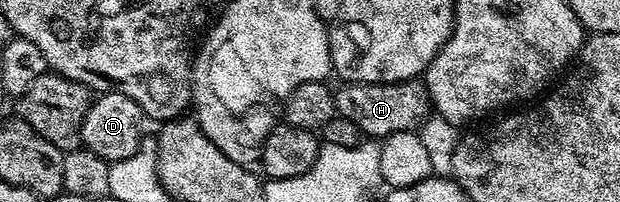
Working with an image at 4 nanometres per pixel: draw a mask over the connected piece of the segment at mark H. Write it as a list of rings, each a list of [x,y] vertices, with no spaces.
[[[421,79],[396,81],[390,85],[355,85],[345,83],[333,94],[337,108],[336,116],[349,117],[366,138],[384,139],[396,133],[411,133],[420,130],[431,116],[429,92]]]

